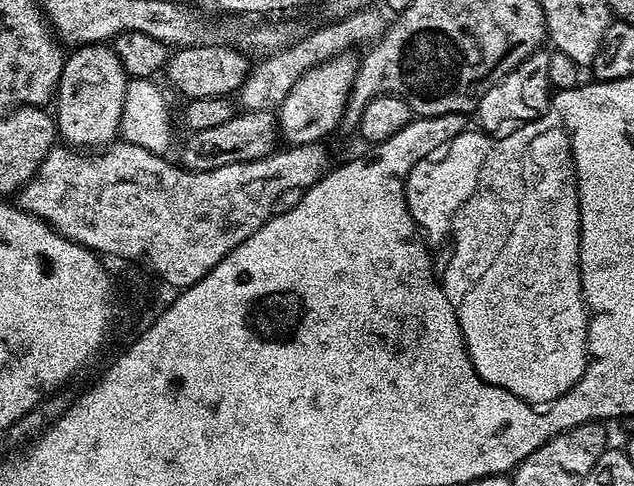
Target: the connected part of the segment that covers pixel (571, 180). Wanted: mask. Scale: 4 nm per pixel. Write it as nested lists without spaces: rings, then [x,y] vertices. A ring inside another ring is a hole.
[[[546,115],[527,123],[527,127],[519,127],[519,131],[511,131],[509,141],[505,141],[505,145],[497,149],[497,157],[489,161],[489,173],[525,173],[525,195],[523,195],[523,201],[515,201],[515,211],[511,211],[509,237],[505,237],[505,245],[489,245],[489,249],[481,249],[481,245],[461,245],[461,257],[453,253],[453,265],[443,265],[439,280],[455,311],[457,321],[461,324],[461,334],[465,340],[465,349],[469,353],[473,370],[489,385],[503,387],[511,391],[511,395],[529,402],[530,405],[545,405],[549,401],[559,399],[567,391],[571,391],[571,387],[575,387],[575,383],[579,383],[579,379],[584,375],[585,364],[589,361],[589,310],[585,307],[585,296],[582,294],[577,297],[577,289],[565,289],[565,281],[581,280],[579,267],[581,216],[577,198],[577,174],[573,172],[573,149],[569,145],[569,133],[565,129],[565,124],[556,115]],[[525,145],[531,145],[527,163],[525,163],[523,151],[519,153],[519,149]]]

